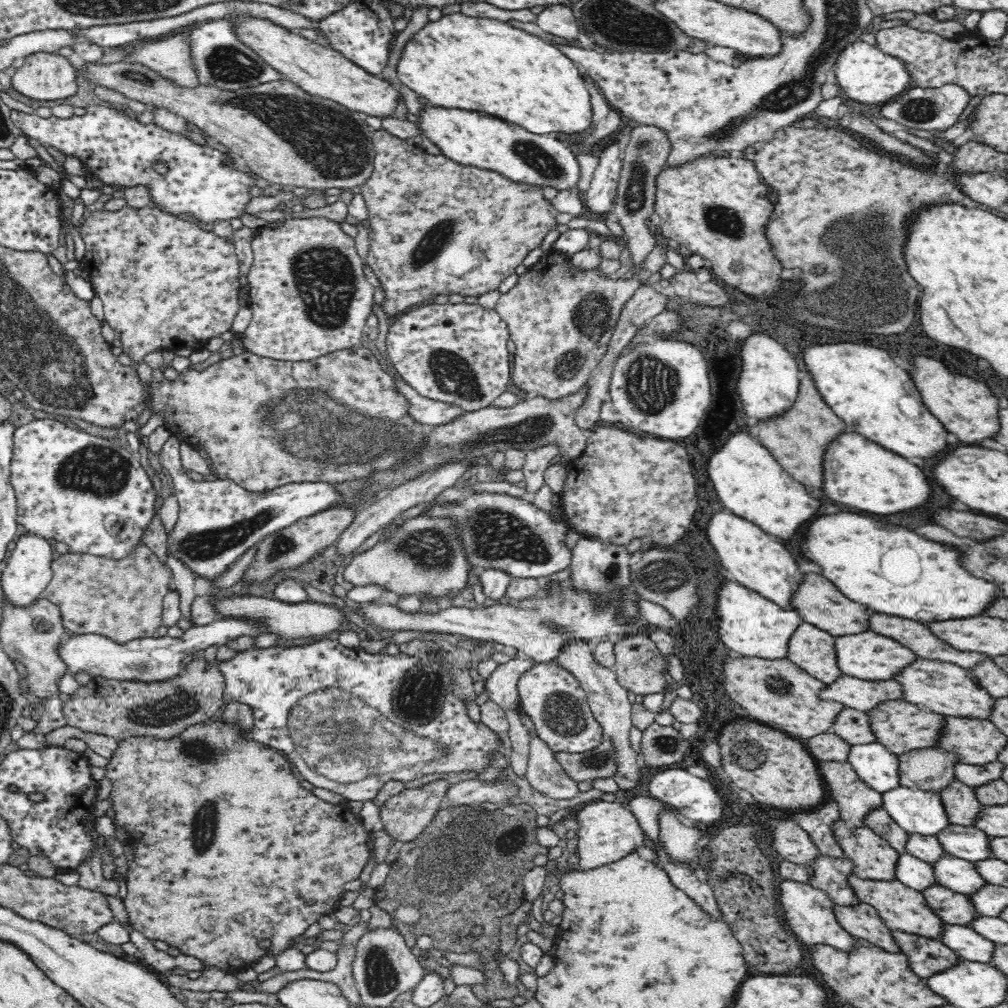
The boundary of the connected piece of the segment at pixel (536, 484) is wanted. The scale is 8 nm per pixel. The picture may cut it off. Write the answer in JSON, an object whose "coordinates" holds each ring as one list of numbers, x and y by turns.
{"coordinates":[[555,442,525,452,525,464,521,469,524,473,527,492,536,493,540,490,544,484,544,472,550,466,552,458,559,452,561,450]]}

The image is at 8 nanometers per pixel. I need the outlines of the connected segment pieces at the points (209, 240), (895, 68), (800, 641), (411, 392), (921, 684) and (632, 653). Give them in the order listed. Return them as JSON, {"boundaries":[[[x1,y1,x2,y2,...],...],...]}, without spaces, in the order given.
{"boundaries":[[[124,206,116,211,109,211,105,208,90,212,80,228,80,236,83,238,86,252,83,256,85,269,90,275,91,286,98,298,102,301,105,319,108,324,120,332,120,338,123,344,123,350,128,352,132,358,132,364,142,362,142,358,148,352,162,350,165,353,172,354,175,350,190,348,192,350,202,349,206,340,218,337,222,332,231,330,232,322,238,312,240,302,238,302,238,290,240,290,239,274,240,263,234,253,234,245,227,238,218,236,214,231,206,231,196,223,184,221,176,214,164,212,156,206,144,206,144,208,131,208]],[[861,40,842,50,835,66,840,93,845,98,852,98,862,104,883,106,902,95,911,82,910,73,900,59,885,54,877,46,870,46]],[[806,622,790,638,787,658,827,685,844,675,838,666,835,636]],[[395,380,398,390,409,400,409,416,423,424,445,425,462,416,466,410,451,402,442,402,422,396,406,381]],[[922,660,908,666,904,672,896,676,896,680,904,688,904,700,926,706,935,713,946,717,978,718,989,720,993,711,995,698,980,686,978,679,972,671,961,666,954,666,950,662,934,662,934,660]],[[634,634,629,636,613,638,613,651,615,665,613,671,620,686,630,692,637,694,664,694,670,687,666,682,668,663,664,661,658,647,648,638,648,634]]]}

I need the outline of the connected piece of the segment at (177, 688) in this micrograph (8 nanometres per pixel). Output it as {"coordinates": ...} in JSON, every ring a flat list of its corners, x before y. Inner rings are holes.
{"coordinates":[[190,659,181,675,164,682,91,678,88,684,71,694,70,700,63,704,62,712,70,726,114,738,118,742,138,736,172,740,185,728,218,716,218,710,226,705,222,701,226,683,216,667,218,664,218,660,208,665,204,659]]}

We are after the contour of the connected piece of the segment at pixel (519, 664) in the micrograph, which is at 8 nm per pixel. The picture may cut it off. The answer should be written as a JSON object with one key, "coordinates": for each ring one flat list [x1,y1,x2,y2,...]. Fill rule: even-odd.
{"coordinates":[[521,657,511,659,500,664,494,670,493,674,485,680,485,688,488,690,489,700,500,705,505,710,520,710,520,695,518,695,518,678,532,668,530,659]]}

